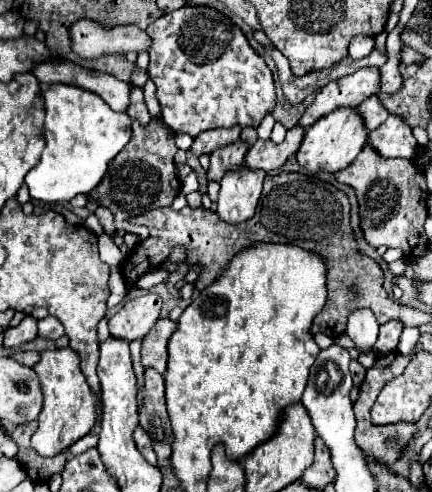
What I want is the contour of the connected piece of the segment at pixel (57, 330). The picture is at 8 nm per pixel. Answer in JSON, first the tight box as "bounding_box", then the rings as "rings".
{"bounding_box":[39,316,63,340],"rings":[[[53,316],[43,318],[43,320],[39,320],[39,336],[57,340],[63,336],[63,324],[59,320],[55,320]]]}

